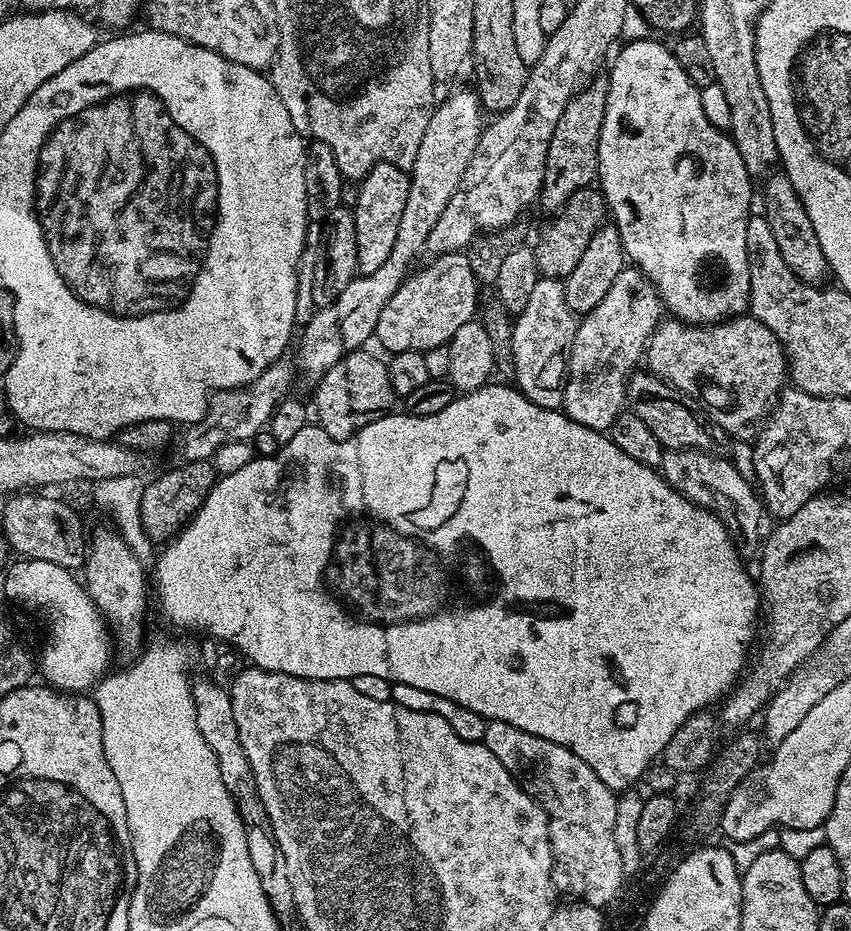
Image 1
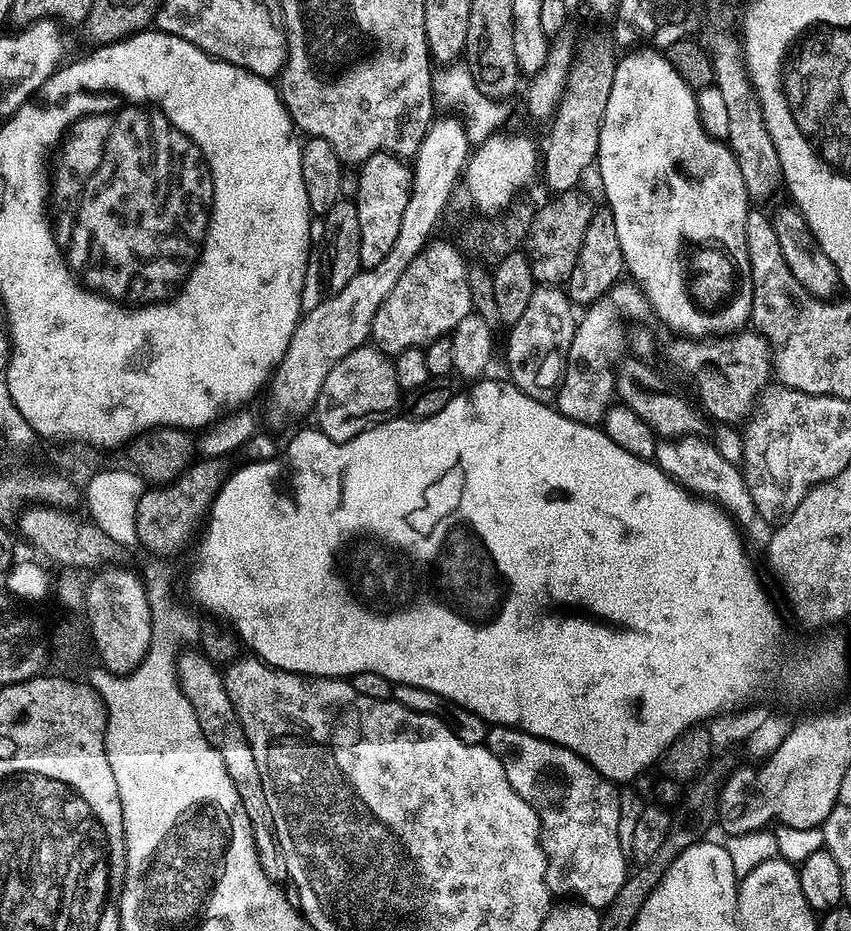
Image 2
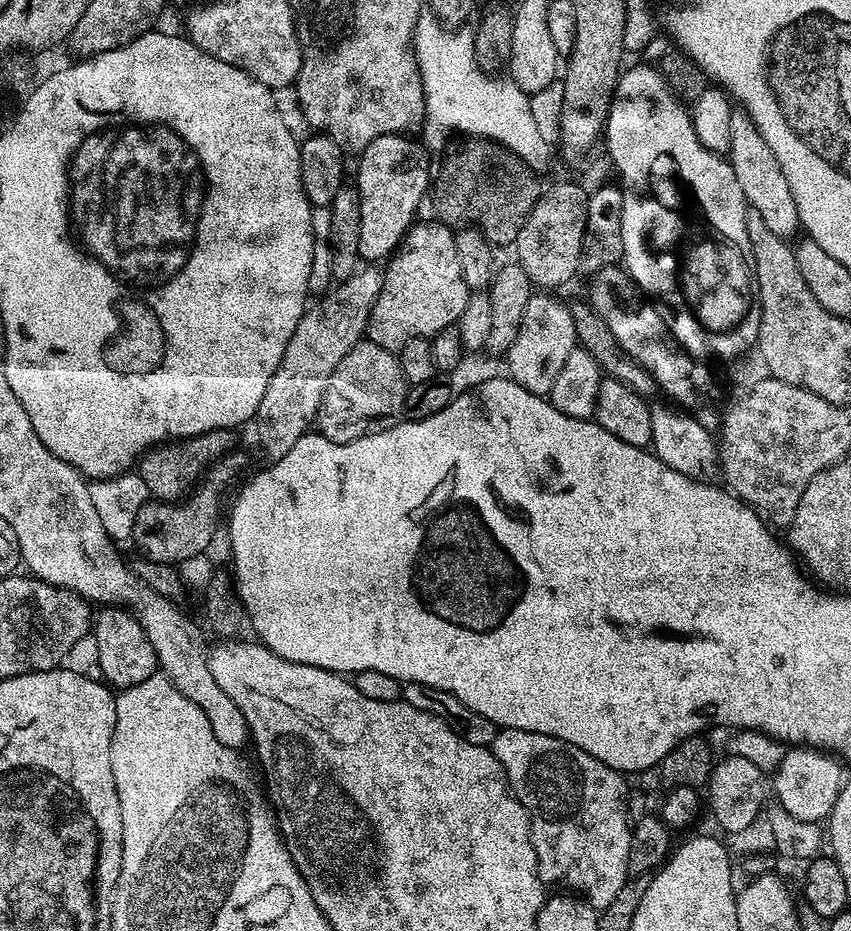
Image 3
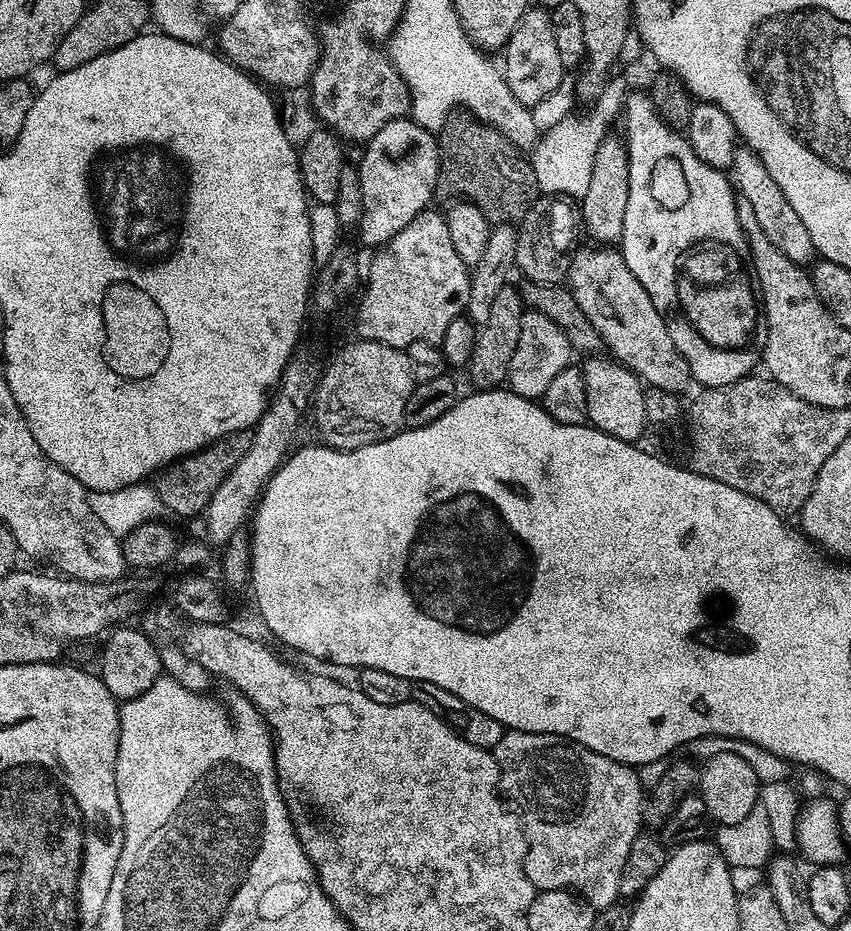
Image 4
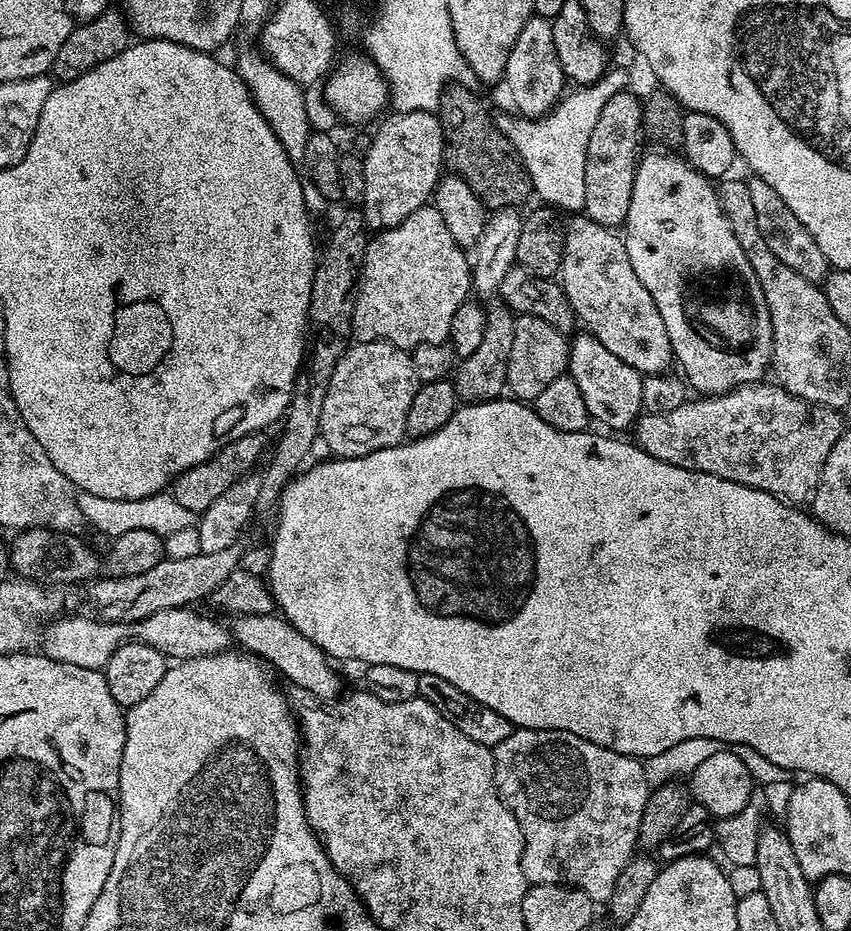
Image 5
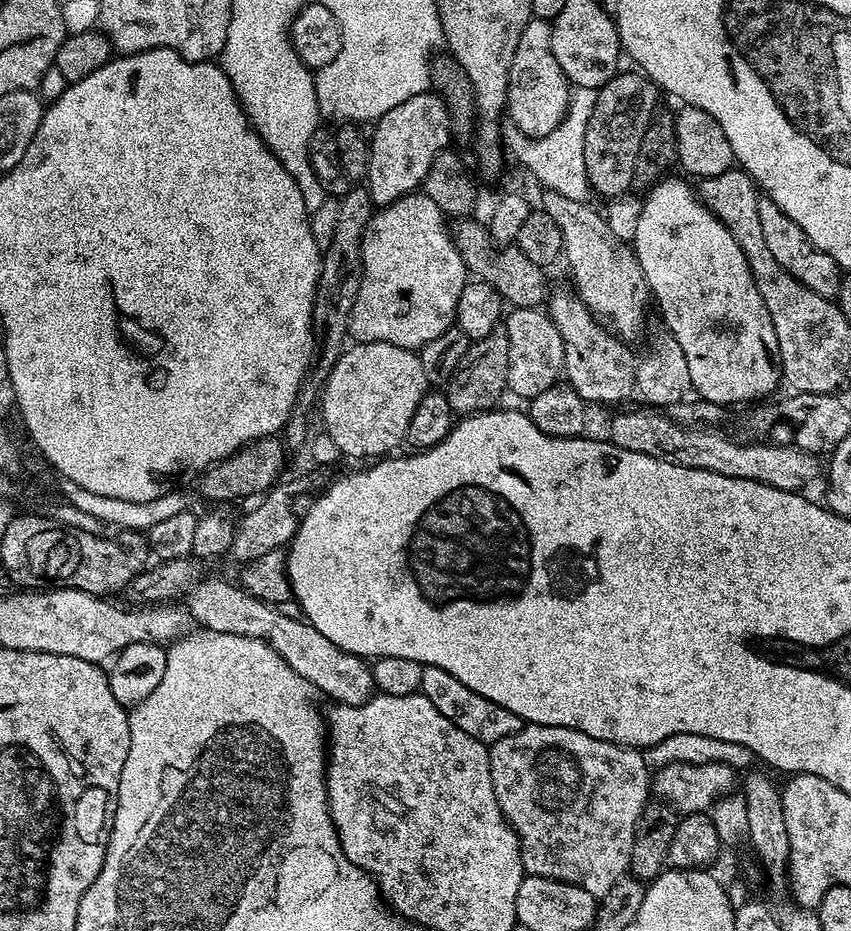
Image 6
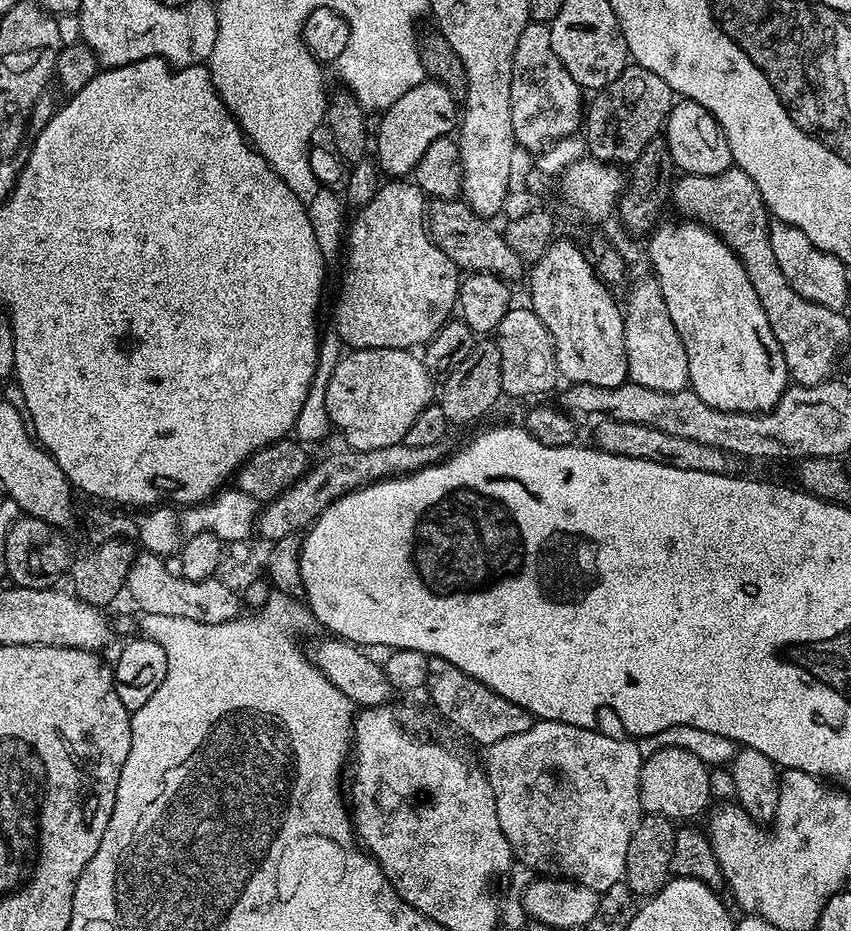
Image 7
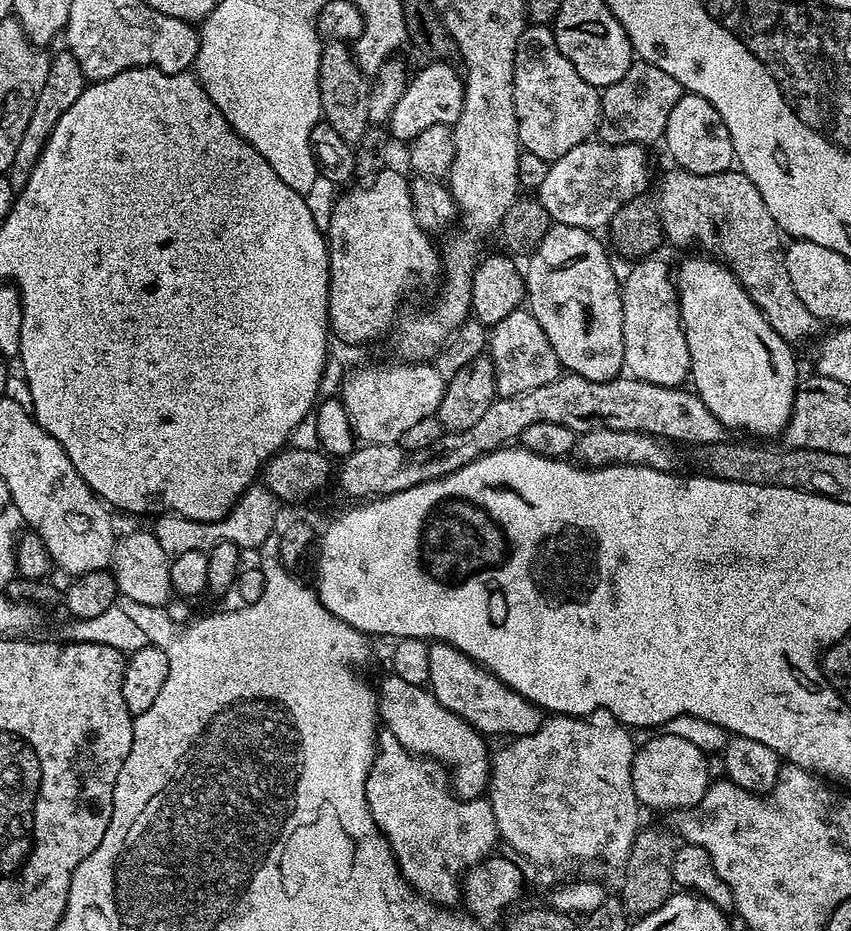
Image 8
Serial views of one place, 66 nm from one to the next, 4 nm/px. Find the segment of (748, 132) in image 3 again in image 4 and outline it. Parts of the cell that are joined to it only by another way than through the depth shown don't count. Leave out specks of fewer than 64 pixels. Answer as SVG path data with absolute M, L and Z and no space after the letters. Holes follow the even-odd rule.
M737 147L730 172L734 177L734 184L739 195L749 199L750 207L754 209L754 215L758 217L766 238L770 238L770 242L774 242L774 246L778 246L778 250L782 250L782 254L786 254L786 258L790 258L790 262L801 266L811 265L817 251L810 238L810 230L806 230L802 218L798 218L794 206L790 206L786 194L782 194L778 182L774 182L774 178L770 176L770 170L764 165L762 158L758 158L758 154L750 147Z

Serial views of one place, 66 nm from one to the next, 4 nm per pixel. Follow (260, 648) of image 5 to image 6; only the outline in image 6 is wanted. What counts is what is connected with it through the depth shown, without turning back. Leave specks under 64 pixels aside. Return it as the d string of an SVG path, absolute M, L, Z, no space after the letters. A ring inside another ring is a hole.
M218 578L201 579L187 593L184 606L193 621L205 631L265 640L296 674L306 678L319 693L325 693L335 703L362 705L375 693L372 670L363 657L335 646L308 621L282 613L281 609L247 593L237 583L230 584Z

